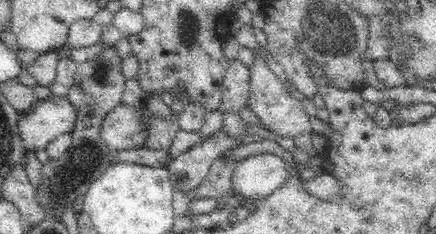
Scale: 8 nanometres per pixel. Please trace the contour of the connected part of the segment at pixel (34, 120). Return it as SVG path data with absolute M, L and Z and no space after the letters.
M50 95L47 99L37 99L27 112L18 112L18 128L21 133L22 144L25 151L46 149L47 144L63 134L73 132L78 116L78 111L71 107L66 96L56 97Z

